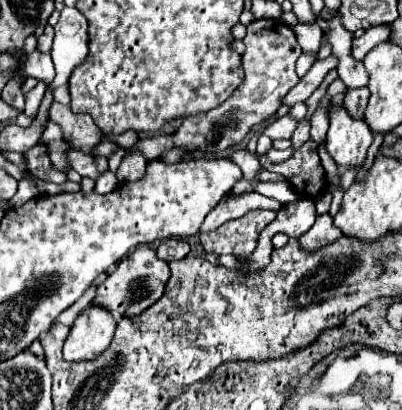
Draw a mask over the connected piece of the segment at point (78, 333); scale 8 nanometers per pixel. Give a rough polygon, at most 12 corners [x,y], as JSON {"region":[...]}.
{"region":[[87,306],[65,340],[67,362],[95,360],[117,324]]}

